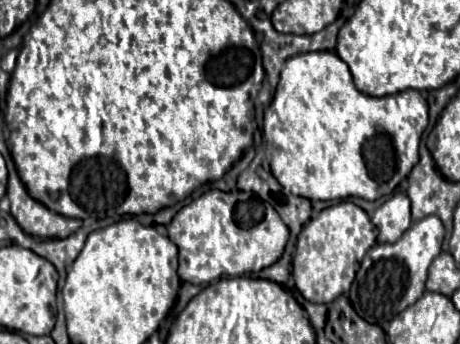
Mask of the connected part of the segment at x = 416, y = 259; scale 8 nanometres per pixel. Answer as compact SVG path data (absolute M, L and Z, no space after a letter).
M425 217L415 221L399 241L377 243L363 257L357 277L351 285L351 305L369 323L389 327L389 321L405 307L413 305L425 293L427 269L431 261L441 253L443 223L439 217Z

